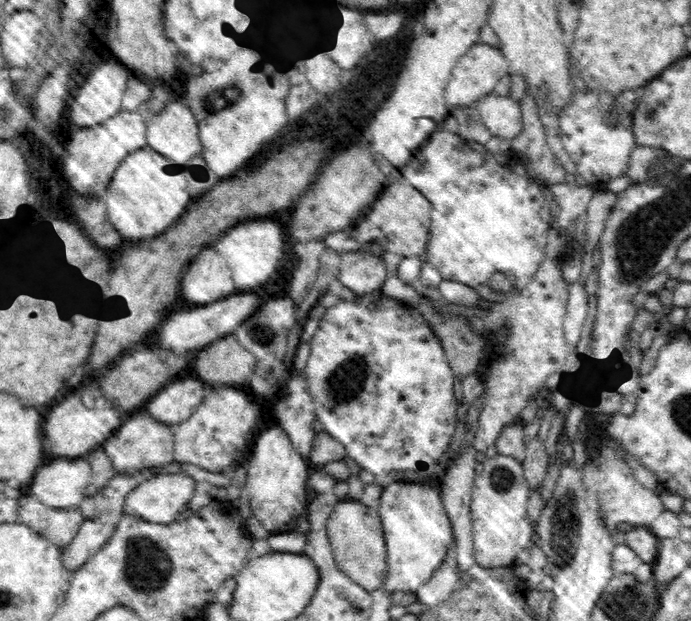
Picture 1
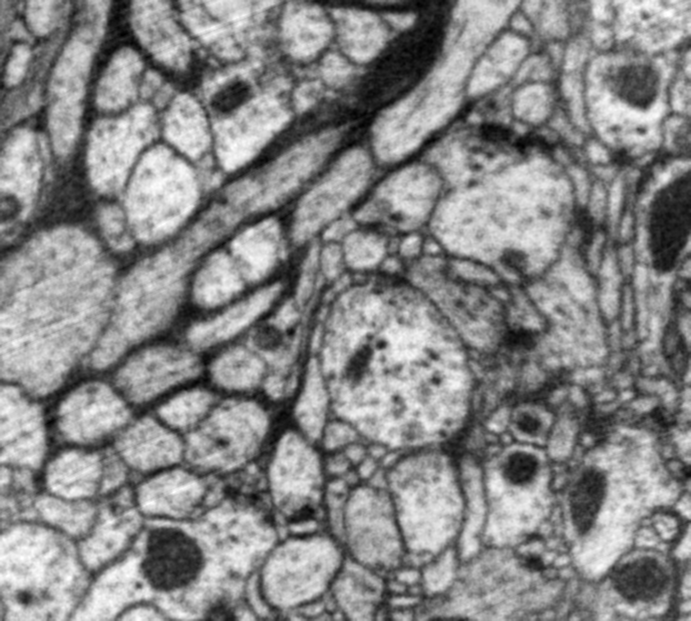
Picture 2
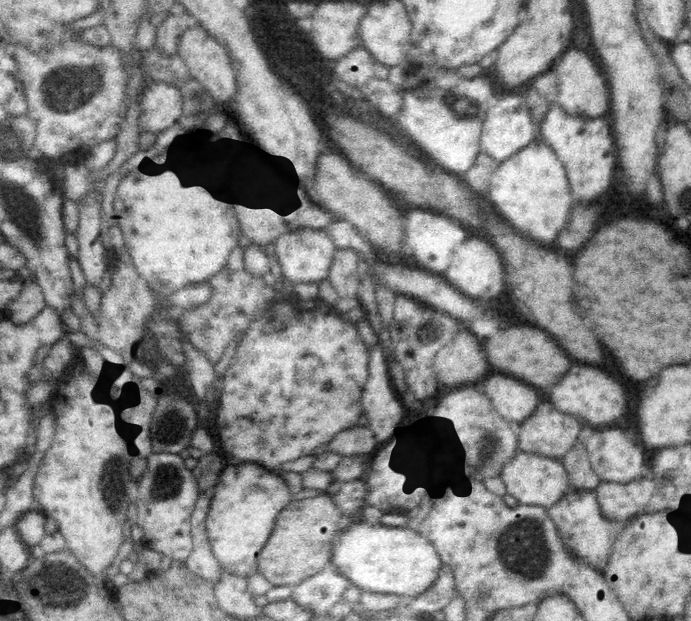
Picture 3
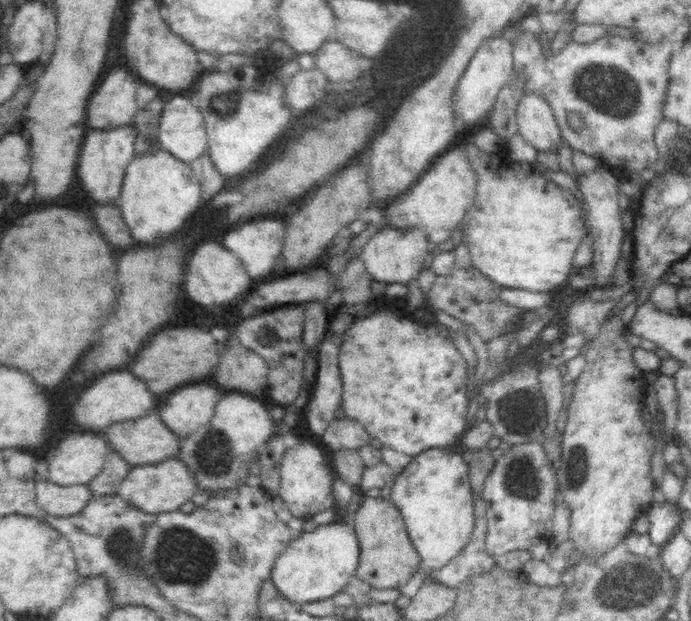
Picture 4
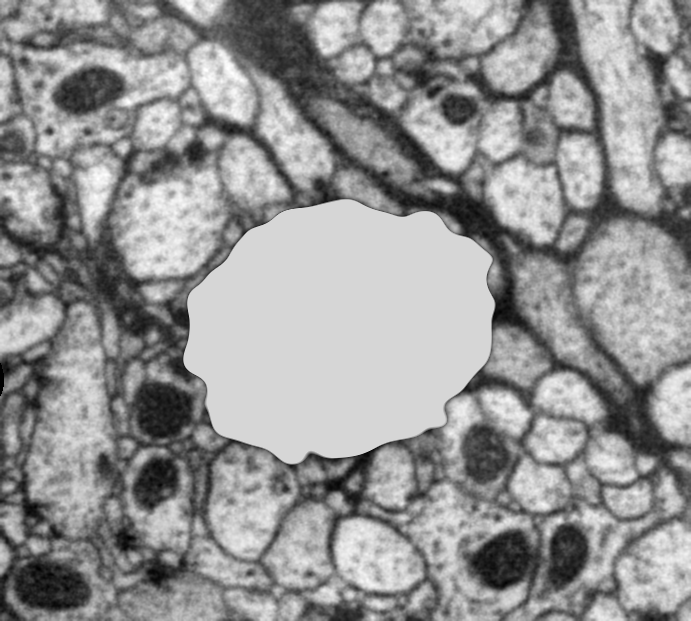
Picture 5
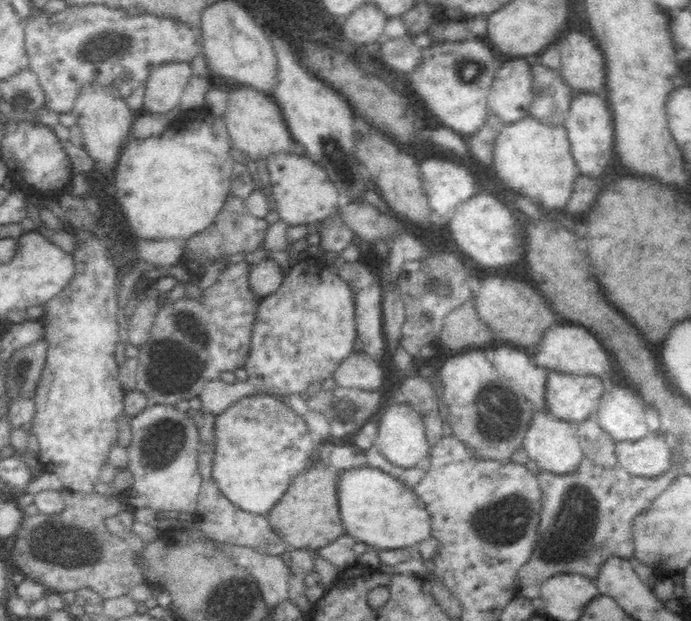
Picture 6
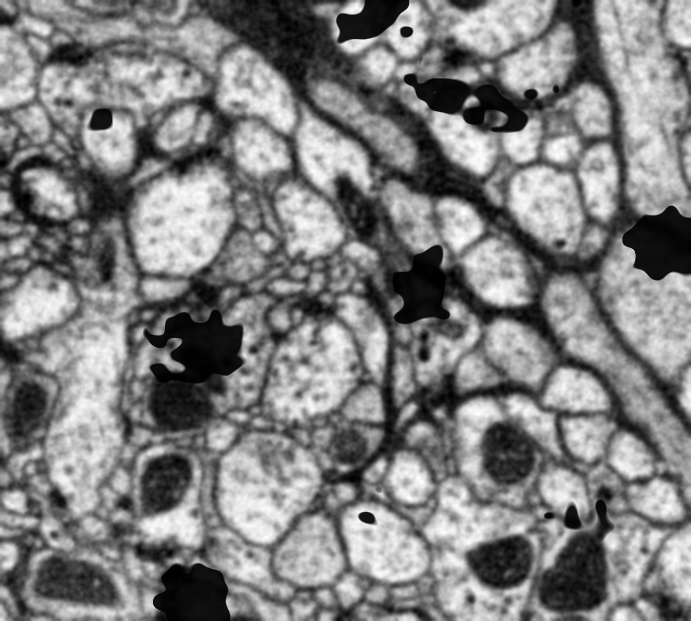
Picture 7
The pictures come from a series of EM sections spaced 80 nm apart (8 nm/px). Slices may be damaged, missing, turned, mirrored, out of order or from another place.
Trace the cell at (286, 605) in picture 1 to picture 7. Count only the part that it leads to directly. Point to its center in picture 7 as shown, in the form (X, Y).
(379, 544)

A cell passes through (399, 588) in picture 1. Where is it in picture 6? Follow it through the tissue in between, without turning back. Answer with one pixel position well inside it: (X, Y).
(260, 445)

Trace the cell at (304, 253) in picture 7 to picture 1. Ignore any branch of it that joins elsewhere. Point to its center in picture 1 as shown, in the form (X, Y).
(360, 271)

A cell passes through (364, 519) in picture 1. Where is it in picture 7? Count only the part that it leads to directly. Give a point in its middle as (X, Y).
(311, 556)

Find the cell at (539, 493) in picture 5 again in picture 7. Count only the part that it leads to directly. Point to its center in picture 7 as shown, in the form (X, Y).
(565, 492)

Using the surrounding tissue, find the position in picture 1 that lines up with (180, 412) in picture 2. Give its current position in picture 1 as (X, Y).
(168, 411)

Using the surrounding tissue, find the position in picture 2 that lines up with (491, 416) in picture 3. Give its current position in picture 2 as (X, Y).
(207, 431)

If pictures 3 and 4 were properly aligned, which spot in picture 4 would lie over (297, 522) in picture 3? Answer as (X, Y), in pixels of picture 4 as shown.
(384, 522)

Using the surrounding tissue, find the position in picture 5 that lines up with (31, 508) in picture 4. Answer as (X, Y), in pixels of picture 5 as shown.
(655, 512)

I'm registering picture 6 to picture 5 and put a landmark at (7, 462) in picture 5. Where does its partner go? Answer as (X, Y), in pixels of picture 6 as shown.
(18, 420)

